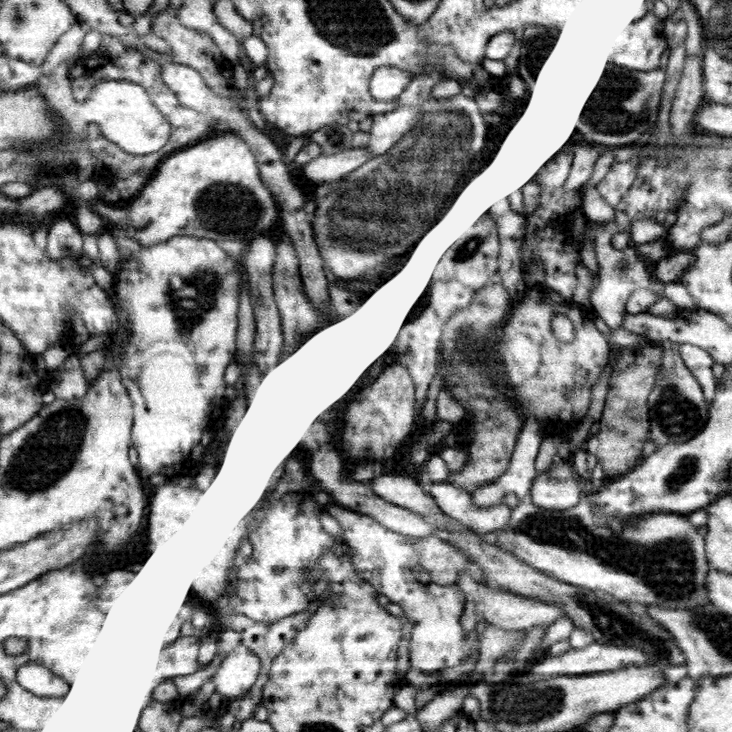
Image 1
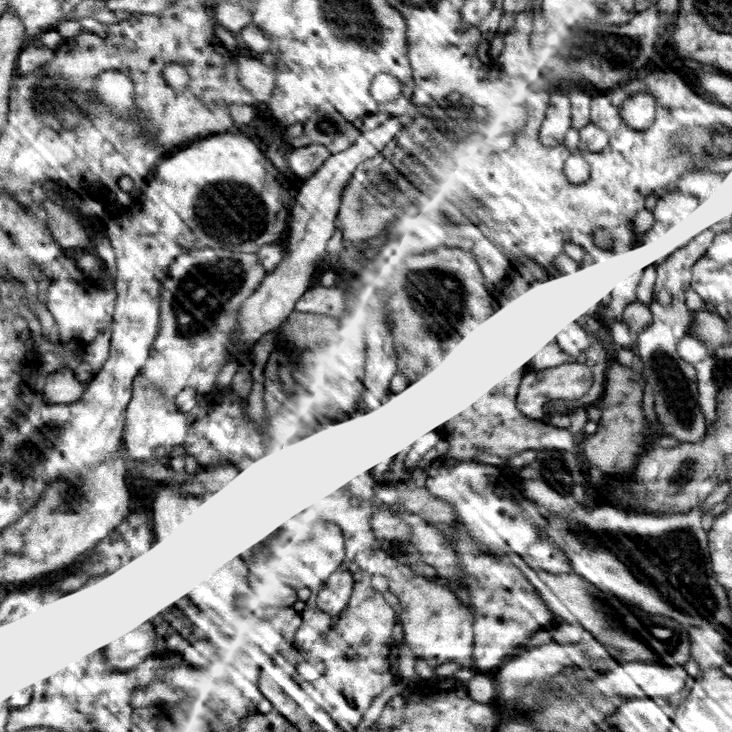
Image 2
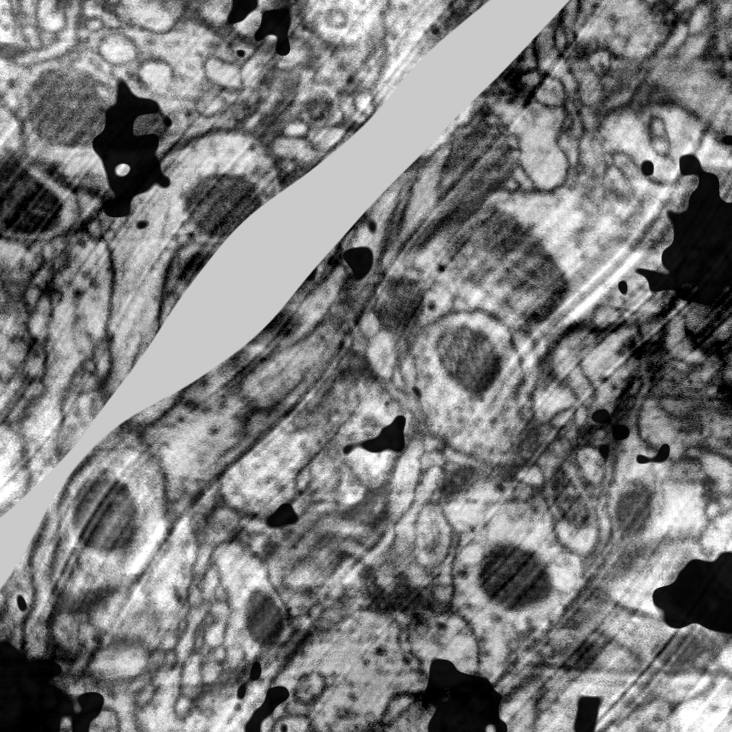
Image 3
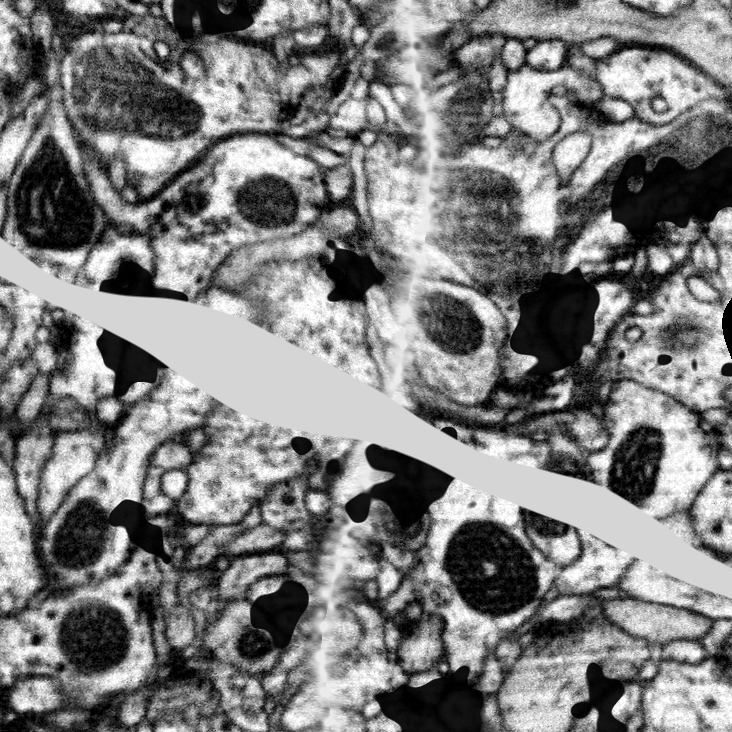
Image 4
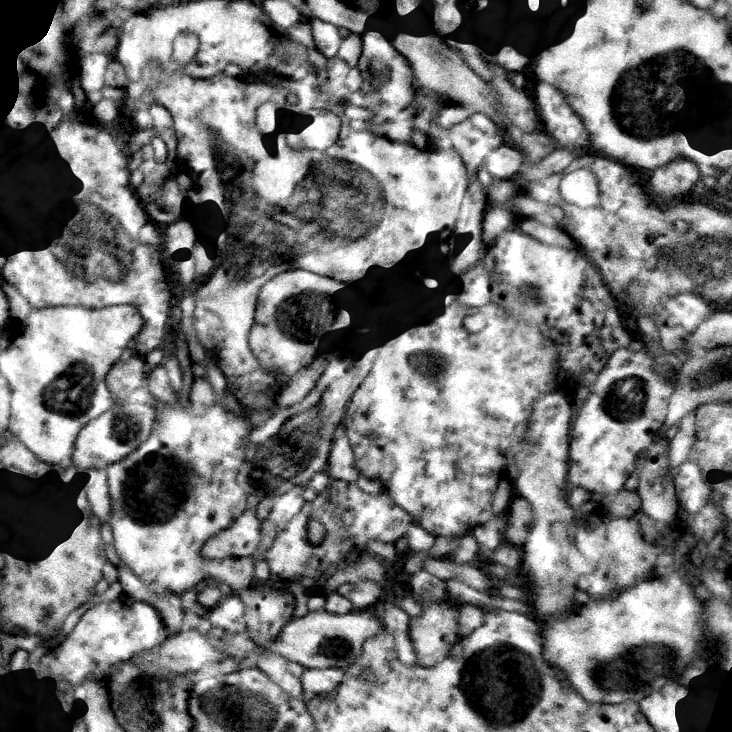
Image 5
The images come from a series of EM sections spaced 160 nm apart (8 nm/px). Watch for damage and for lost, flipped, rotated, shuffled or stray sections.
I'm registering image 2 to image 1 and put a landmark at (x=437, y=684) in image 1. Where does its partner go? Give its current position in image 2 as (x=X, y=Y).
(x=428, y=668)

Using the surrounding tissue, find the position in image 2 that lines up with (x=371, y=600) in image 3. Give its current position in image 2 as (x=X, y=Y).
(x=364, y=584)

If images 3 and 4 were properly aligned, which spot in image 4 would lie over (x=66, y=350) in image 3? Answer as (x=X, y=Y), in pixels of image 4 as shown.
(x=68, y=383)

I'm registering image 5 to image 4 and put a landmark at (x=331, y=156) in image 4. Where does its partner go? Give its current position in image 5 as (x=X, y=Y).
(x=489, y=211)

